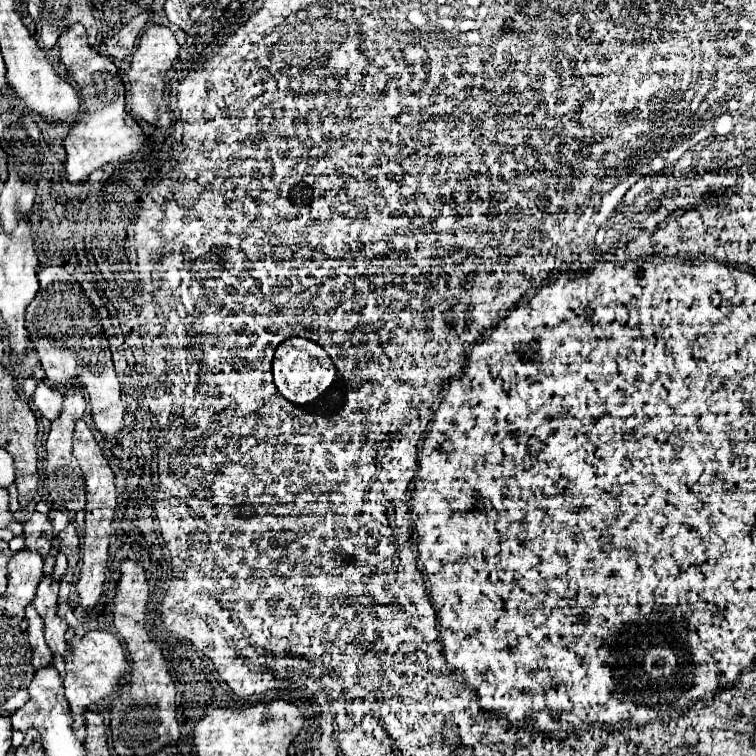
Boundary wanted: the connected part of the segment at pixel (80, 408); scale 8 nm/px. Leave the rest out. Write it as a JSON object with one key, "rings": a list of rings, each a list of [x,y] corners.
{"rings":[[[68,390],[64,396],[64,410],[60,414],[60,418],[56,422],[52,422],[50,426],[50,434],[46,440],[46,484],[48,484],[48,494],[52,500],[52,508],[60,508],[66,510],[70,516],[74,516],[76,512],[84,510],[86,506],[86,486],[84,486],[84,474],[78,466],[78,460],[72,454],[72,434],[74,434],[74,426],[80,418],[84,418],[84,396],[80,390]]]}

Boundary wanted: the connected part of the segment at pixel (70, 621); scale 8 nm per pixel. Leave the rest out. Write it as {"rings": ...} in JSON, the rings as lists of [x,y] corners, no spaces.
{"rings":[[[67,602],[58,605],[58,614],[66,621],[68,627],[74,630],[76,635],[82,637],[85,634],[83,624],[76,619],[74,609]]]}

